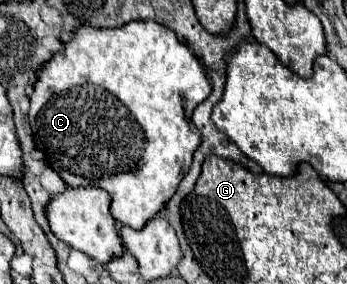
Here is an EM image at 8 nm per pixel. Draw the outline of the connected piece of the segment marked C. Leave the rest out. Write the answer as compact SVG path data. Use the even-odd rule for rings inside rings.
M129 22L123 28L91 28L91 26L81 26L73 32L73 38L65 42L63 52L57 52L43 68L39 74L39 80L35 82L35 90L31 94L31 110L29 110L29 124L33 128L33 138L37 148L45 154L47 164L73 188L77 186L99 186L107 190L113 198L111 202L111 214L117 222L131 226L131 228L143 228L167 202L169 198L177 192L177 186L181 178L189 172L191 162L193 162L193 152L201 144L201 132L195 128L191 130L191 114L193 110L211 94L211 82L205 74L205 68L197 60L197 56L189 50L187 44L183 44L173 30L169 30L163 24L157 22Z

